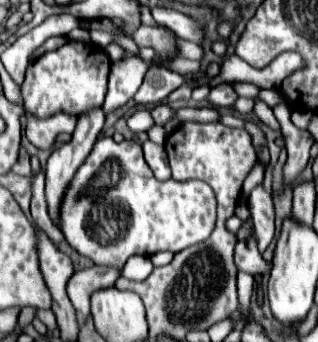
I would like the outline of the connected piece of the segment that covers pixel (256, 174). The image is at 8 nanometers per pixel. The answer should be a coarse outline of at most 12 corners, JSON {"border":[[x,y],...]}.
{"border":[[262,162],[246,176],[242,196],[262,182],[264,166]]}

